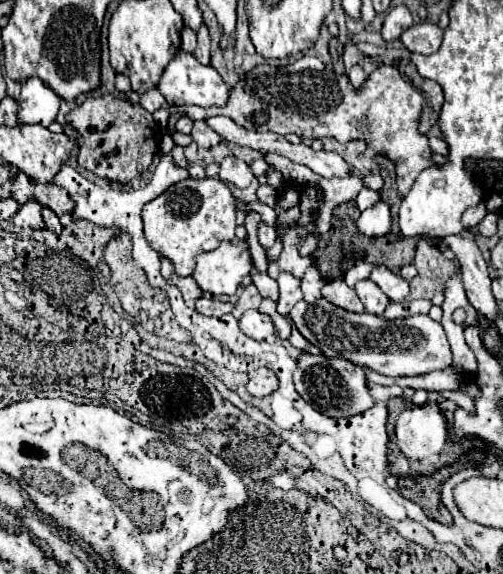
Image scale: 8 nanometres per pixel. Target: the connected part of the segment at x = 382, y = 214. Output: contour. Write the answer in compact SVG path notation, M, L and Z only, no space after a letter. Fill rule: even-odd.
M377 202L371 208L363 210L361 216L355 222L357 230L369 238L379 238L389 234L391 230L391 214L389 214L389 206L385 202Z

